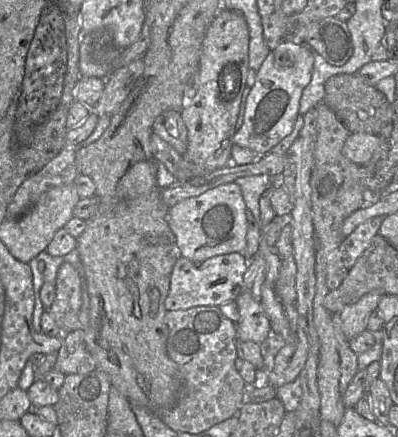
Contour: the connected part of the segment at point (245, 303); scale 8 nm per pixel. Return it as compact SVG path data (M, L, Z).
M245 290L235 300L240 318L237 325L237 339L253 341L262 345L270 335L270 321L261 302Z

